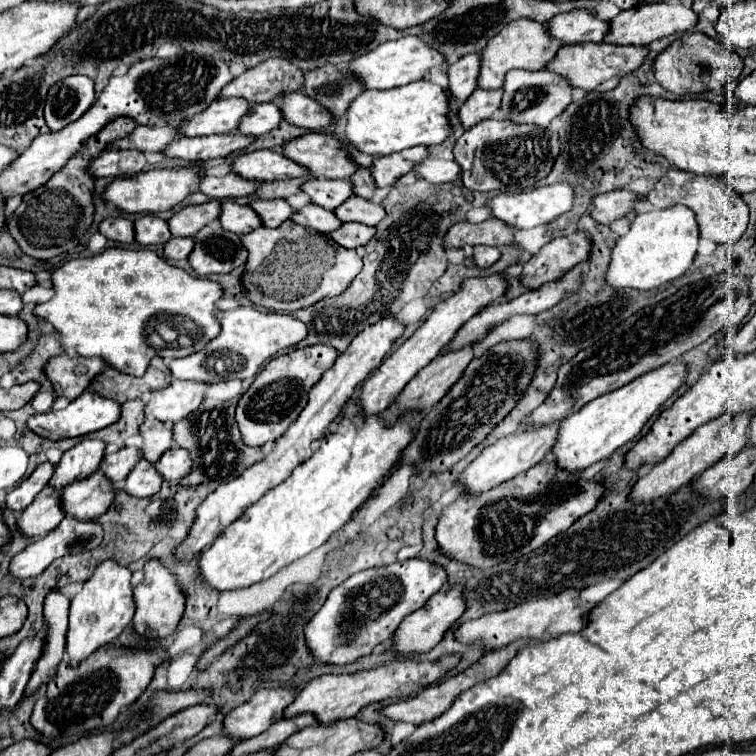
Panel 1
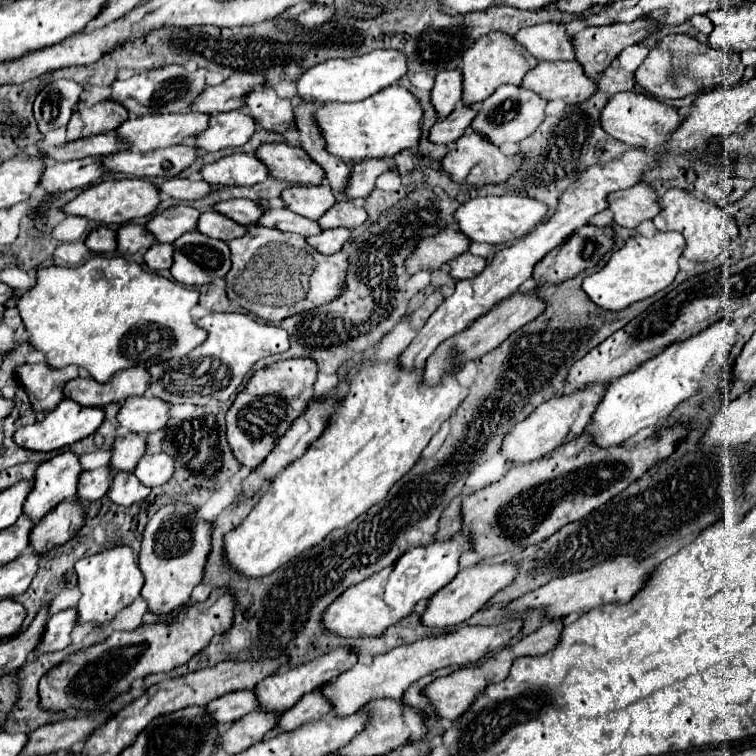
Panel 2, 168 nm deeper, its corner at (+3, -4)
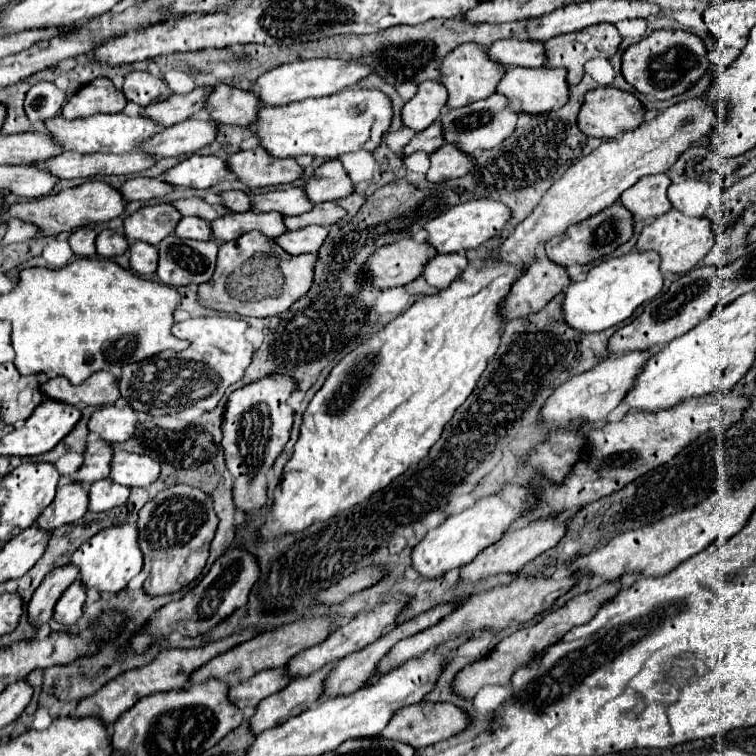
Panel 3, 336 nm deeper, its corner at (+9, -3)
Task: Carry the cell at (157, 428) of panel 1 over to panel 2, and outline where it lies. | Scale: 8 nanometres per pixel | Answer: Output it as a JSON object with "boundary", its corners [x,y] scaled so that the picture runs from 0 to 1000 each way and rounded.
{"boundary":[[[168,571],[152,582],[147,619],[176,622],[194,595],[194,577],[181,571]]]}

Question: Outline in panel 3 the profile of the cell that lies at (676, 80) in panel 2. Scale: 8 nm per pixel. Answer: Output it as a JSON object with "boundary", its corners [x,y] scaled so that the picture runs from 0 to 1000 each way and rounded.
{"boundary":[[[864,41],[858,49],[840,60],[832,60],[824,70],[824,102],[845,123],[861,126],[866,131],[888,131],[917,115],[938,89],[933,78],[935,65],[930,54],[911,41]]]}

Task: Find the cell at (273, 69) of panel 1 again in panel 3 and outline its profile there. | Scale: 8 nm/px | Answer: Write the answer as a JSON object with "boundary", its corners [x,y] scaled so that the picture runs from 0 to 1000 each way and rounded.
{"boundary":[[[266,115],[245,126],[224,126],[216,134],[189,142],[187,152],[197,155],[213,168],[224,168],[224,165],[245,160],[253,149],[261,149],[263,144],[269,144],[274,126],[276,126],[276,118],[266,118]]]}

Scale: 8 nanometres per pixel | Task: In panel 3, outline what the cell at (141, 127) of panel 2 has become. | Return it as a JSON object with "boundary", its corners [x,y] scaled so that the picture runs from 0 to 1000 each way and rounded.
{"boundary":[[[126,149],[120,155],[110,155],[110,157],[83,157],[83,155],[70,155],[60,160],[60,168],[65,173],[65,179],[70,181],[70,187],[75,187],[75,192],[81,192],[83,200],[97,200],[97,202],[107,202],[107,205],[118,205],[118,202],[168,202],[184,194],[184,189],[189,189],[192,184],[197,184],[200,179],[205,179],[208,173],[213,173],[213,168],[208,168],[200,157],[192,157],[187,152],[181,155],[171,155],[165,149],[152,149],[152,152],[136,152],[136,149]]]}

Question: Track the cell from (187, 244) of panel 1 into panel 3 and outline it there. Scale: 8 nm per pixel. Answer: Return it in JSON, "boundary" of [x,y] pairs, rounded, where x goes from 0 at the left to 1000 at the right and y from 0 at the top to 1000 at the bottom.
{"boundary":[[[187,319],[173,321],[171,324],[171,351],[184,364],[205,361],[205,356],[208,356],[208,327],[187,321]]]}

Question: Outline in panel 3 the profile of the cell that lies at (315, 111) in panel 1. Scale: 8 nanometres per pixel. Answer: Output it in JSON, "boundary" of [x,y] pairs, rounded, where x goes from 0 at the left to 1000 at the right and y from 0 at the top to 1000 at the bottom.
{"boundary":[[[284,112],[271,136],[279,157],[287,163],[306,165],[332,165],[340,157],[340,128],[332,120],[321,120],[306,112]]]}

